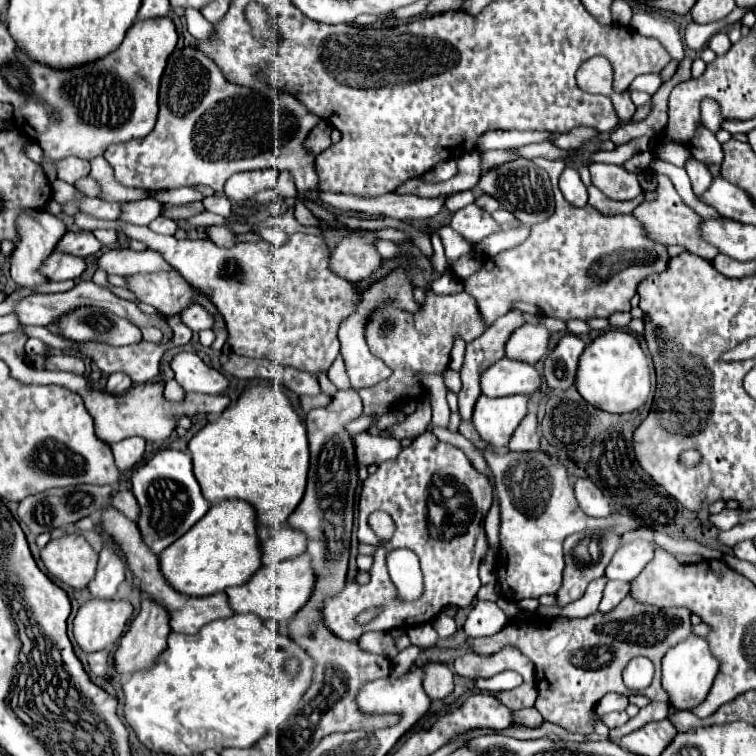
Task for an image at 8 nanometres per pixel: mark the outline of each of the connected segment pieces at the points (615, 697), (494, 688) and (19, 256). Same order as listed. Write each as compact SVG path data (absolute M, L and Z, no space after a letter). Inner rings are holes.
M606 694L598 702L596 712L598 714L606 714L606 712L614 712L614 710L626 710L626 704L628 704L626 696L622 696L622 694Z
M504 670L502 674L494 674L494 678L478 678L474 680L478 690L486 690L486 692L500 692L500 690L512 690L516 686L520 686L524 680L518 672L514 670Z
M48 212L26 214L26 218L22 218L22 222L18 222L18 226L22 226L22 234L20 234L22 242L16 244L16 250L10 256L10 276L18 288L34 288L34 286L46 282L40 268L42 268L44 260L54 252L60 238L66 234L66 226L60 218L56 218Z

